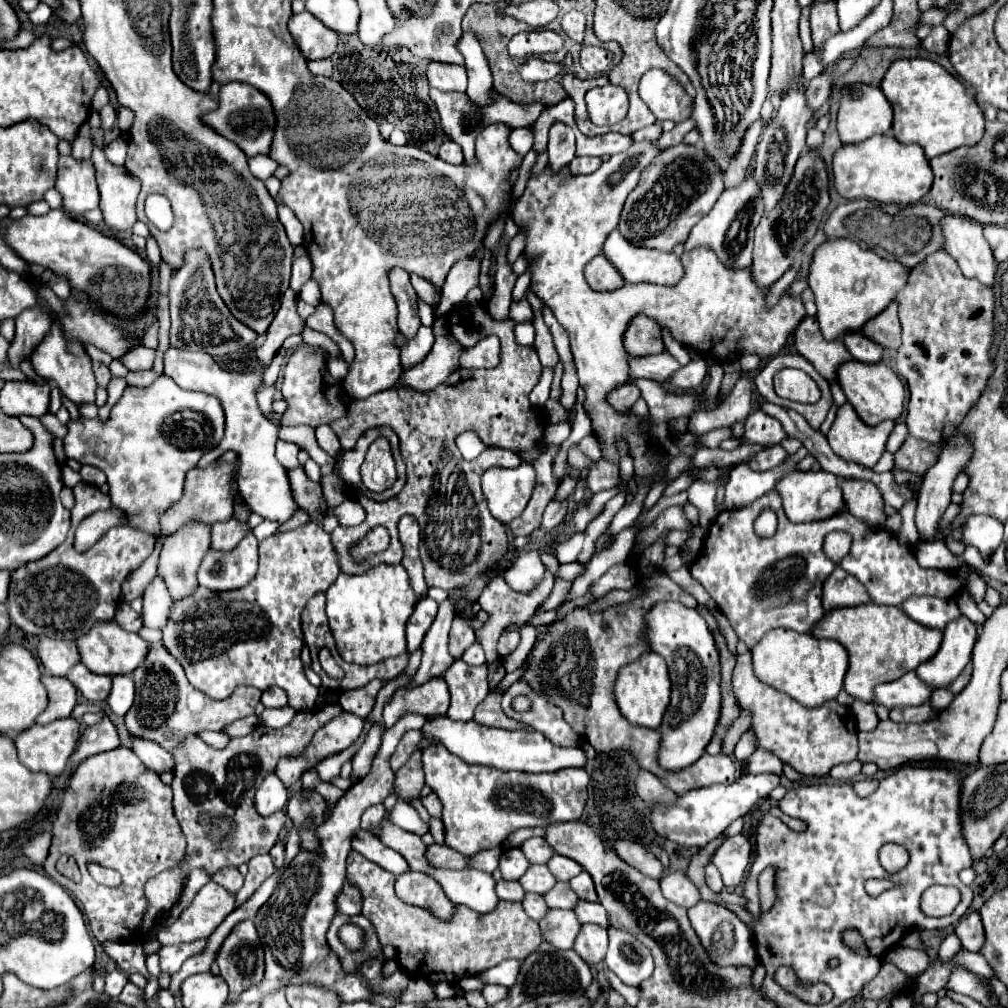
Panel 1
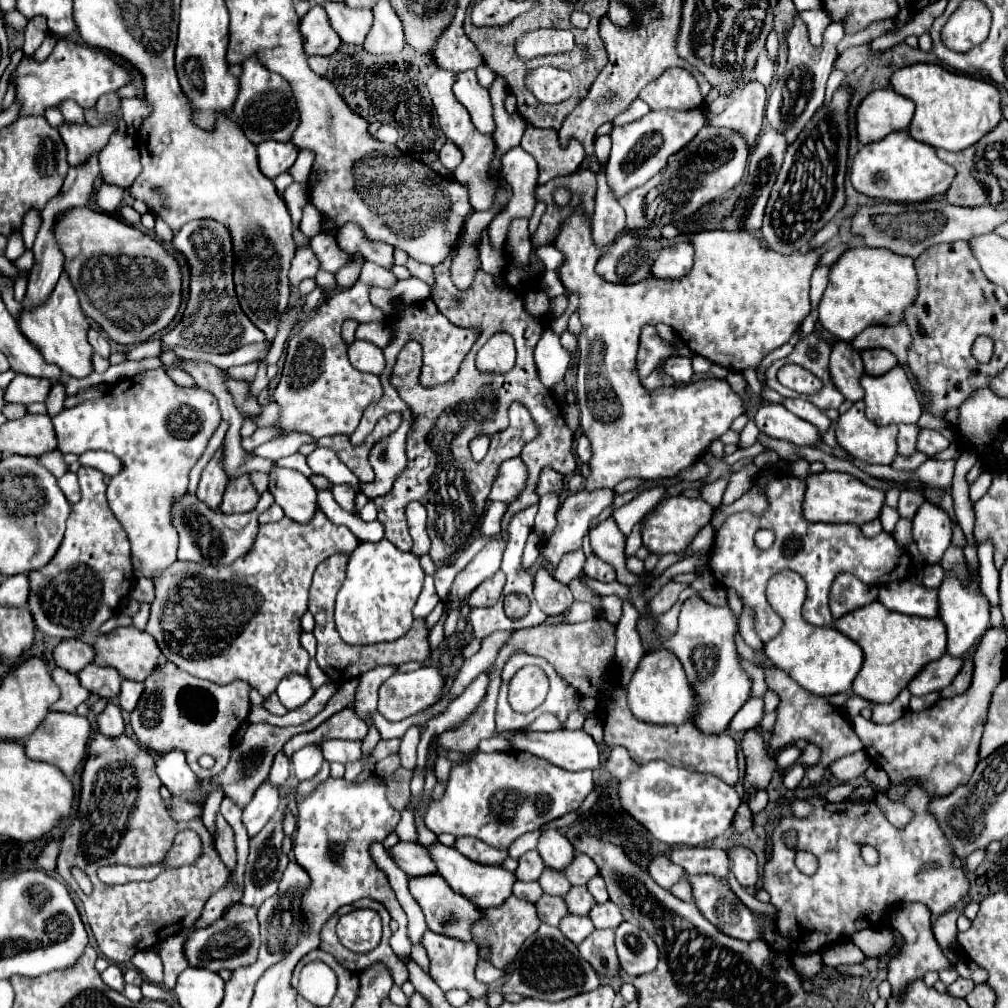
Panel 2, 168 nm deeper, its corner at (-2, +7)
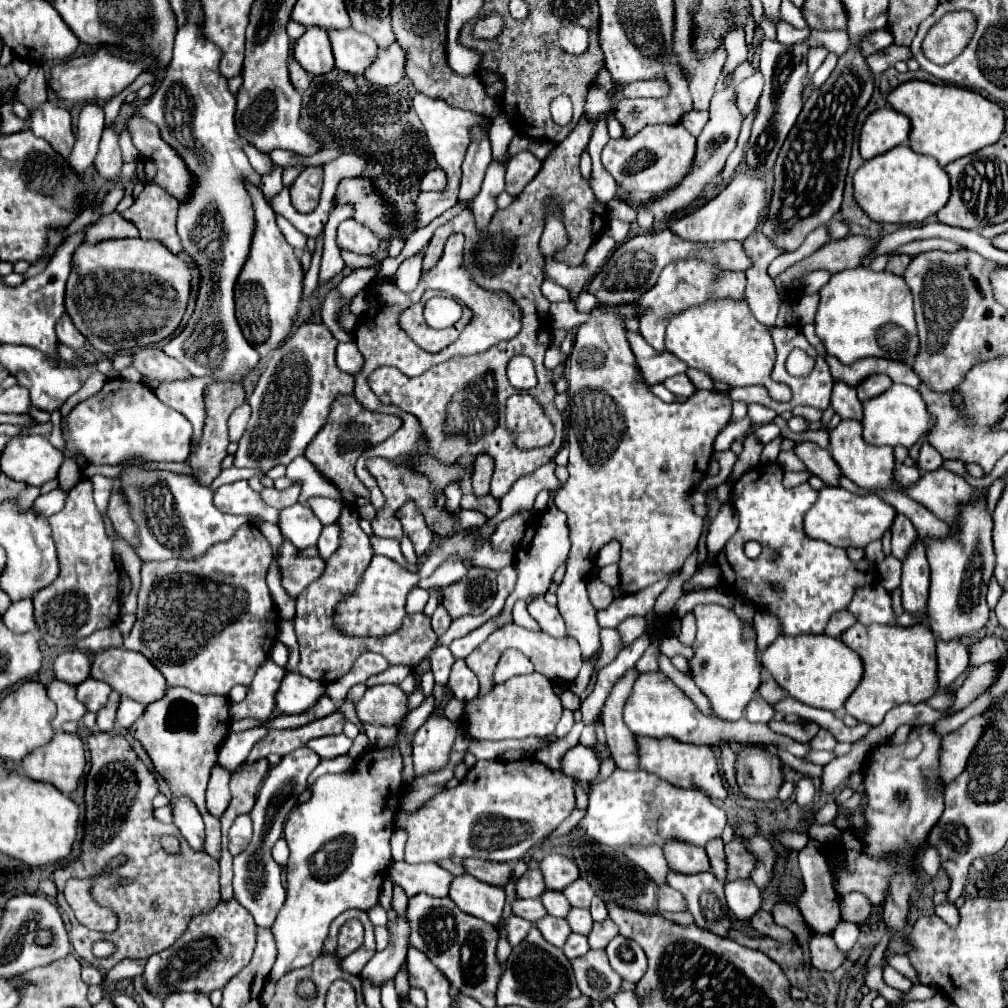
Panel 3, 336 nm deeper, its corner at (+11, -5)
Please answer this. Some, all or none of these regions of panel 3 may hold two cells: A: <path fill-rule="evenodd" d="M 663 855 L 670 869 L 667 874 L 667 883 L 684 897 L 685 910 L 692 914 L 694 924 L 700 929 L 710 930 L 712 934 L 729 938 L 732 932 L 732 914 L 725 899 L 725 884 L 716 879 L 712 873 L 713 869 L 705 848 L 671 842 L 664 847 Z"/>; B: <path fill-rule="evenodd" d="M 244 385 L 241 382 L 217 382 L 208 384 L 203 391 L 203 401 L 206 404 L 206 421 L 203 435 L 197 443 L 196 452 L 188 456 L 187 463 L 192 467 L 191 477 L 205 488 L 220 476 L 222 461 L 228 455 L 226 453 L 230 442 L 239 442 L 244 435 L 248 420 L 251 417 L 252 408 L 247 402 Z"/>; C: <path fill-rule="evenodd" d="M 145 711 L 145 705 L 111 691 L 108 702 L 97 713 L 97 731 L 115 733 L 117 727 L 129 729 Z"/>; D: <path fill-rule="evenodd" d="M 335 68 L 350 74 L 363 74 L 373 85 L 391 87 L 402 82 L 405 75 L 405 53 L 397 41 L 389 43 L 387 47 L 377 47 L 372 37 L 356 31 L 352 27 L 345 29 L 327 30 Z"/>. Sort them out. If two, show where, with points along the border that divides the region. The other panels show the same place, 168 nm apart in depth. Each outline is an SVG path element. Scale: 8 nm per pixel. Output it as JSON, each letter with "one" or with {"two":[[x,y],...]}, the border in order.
{"A":{"two":[[670,872],[698,874],[709,871],[711,873]]},"B":{"two":[[246,402],[240,404],[227,418],[226,425],[230,441]]},"C":{"two":[[121,696],[115,710],[114,721],[116,727]]},"D":{"two":[[377,47],[374,58],[364,69],[363,73]]}}

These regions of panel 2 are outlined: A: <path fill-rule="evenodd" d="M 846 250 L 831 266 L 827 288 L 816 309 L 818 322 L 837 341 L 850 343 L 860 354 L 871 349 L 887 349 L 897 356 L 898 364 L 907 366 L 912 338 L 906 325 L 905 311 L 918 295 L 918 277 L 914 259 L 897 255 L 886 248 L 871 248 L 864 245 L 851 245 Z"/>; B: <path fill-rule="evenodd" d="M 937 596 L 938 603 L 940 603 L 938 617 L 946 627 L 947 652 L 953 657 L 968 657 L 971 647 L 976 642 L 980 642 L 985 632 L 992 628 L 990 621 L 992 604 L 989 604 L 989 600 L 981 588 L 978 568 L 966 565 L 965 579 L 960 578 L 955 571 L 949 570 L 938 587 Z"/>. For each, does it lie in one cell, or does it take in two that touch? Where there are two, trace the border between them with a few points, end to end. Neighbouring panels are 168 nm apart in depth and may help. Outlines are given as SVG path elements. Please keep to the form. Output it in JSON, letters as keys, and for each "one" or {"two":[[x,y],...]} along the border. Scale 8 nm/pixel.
{"A":{"two":[[905,324],[898,323],[892,326],[870,324],[849,342]]},"B":"one"}

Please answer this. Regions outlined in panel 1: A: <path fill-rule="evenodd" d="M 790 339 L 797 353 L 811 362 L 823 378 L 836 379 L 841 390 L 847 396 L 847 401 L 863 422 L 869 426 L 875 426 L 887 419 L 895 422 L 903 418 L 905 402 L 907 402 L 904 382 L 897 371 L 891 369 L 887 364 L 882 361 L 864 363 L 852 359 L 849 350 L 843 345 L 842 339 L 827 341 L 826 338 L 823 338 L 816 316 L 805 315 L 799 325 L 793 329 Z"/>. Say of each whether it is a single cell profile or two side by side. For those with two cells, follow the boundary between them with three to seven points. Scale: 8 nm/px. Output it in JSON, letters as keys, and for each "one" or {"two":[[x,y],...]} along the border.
{"A":{"two":[[851,359],[843,361],[835,369],[836,378]]}}

